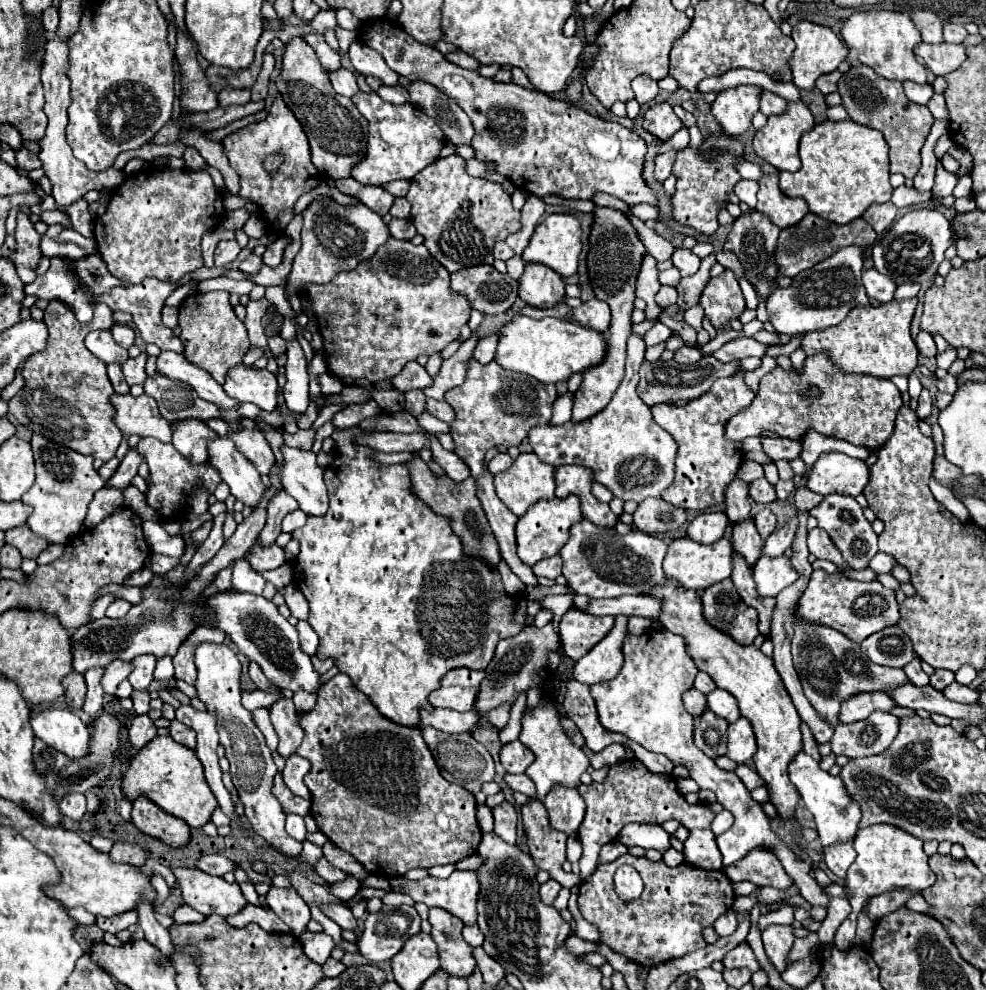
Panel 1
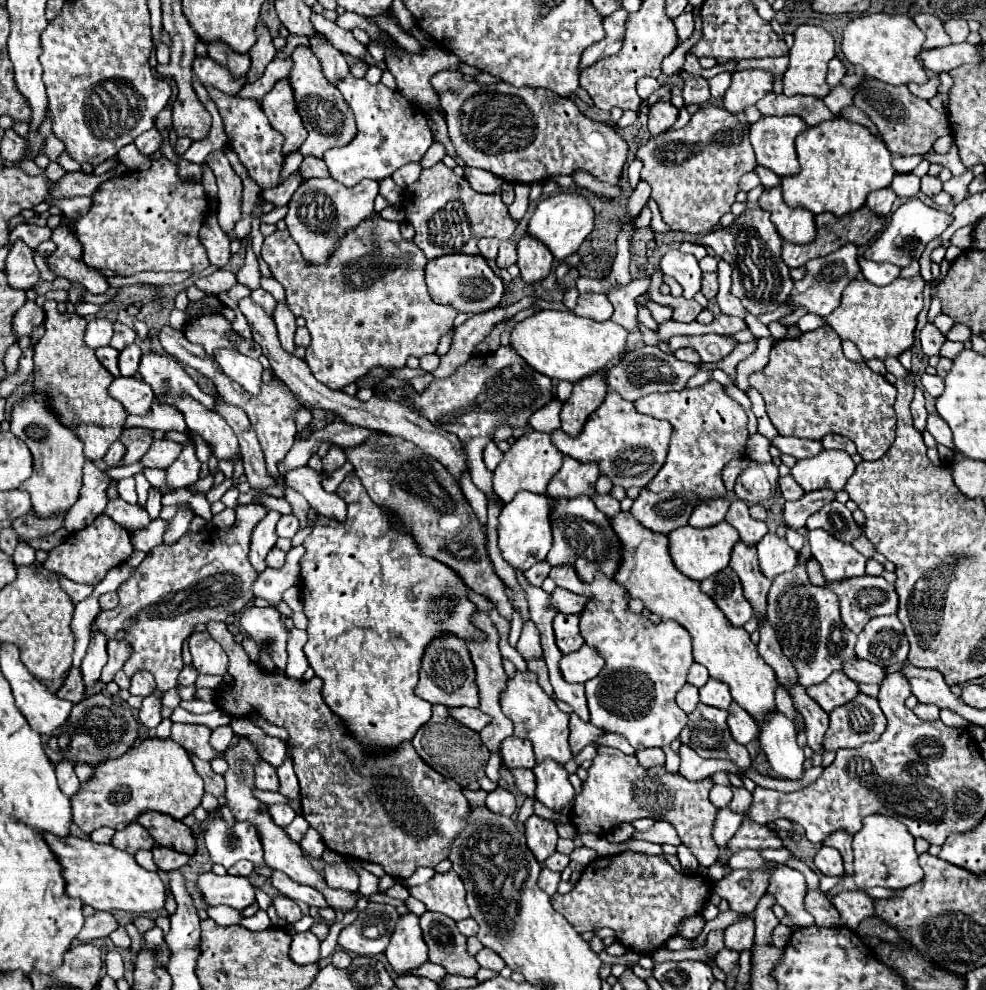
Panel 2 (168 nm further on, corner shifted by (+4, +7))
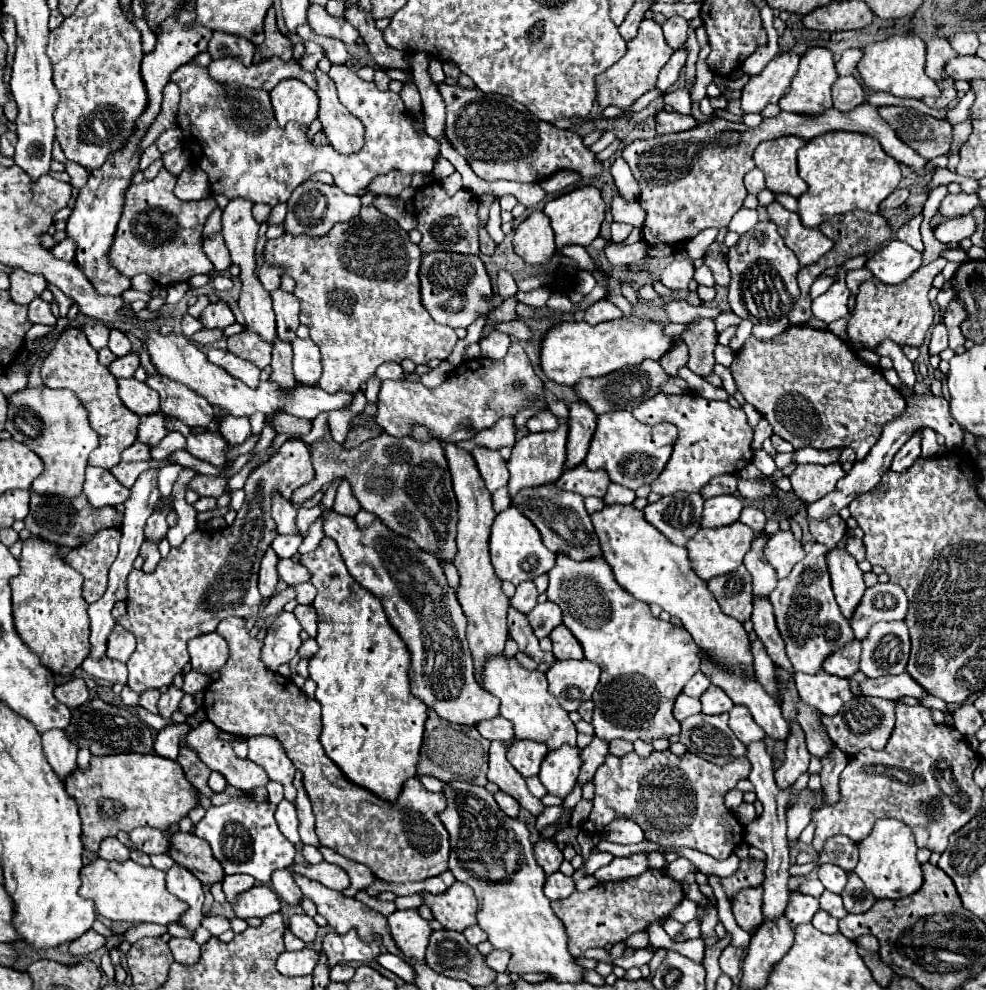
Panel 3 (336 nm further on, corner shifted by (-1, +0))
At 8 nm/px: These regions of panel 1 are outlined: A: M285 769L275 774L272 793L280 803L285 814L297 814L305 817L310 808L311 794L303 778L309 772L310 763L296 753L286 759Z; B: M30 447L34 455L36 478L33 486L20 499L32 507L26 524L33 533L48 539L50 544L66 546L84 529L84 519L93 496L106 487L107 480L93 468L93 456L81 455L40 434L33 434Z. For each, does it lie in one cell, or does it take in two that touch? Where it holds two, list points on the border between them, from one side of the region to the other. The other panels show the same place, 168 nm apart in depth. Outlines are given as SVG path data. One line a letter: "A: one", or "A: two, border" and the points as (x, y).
A: two, border (281, 773), (282, 780), (287, 787), (295, 794), (309, 800)
B: one

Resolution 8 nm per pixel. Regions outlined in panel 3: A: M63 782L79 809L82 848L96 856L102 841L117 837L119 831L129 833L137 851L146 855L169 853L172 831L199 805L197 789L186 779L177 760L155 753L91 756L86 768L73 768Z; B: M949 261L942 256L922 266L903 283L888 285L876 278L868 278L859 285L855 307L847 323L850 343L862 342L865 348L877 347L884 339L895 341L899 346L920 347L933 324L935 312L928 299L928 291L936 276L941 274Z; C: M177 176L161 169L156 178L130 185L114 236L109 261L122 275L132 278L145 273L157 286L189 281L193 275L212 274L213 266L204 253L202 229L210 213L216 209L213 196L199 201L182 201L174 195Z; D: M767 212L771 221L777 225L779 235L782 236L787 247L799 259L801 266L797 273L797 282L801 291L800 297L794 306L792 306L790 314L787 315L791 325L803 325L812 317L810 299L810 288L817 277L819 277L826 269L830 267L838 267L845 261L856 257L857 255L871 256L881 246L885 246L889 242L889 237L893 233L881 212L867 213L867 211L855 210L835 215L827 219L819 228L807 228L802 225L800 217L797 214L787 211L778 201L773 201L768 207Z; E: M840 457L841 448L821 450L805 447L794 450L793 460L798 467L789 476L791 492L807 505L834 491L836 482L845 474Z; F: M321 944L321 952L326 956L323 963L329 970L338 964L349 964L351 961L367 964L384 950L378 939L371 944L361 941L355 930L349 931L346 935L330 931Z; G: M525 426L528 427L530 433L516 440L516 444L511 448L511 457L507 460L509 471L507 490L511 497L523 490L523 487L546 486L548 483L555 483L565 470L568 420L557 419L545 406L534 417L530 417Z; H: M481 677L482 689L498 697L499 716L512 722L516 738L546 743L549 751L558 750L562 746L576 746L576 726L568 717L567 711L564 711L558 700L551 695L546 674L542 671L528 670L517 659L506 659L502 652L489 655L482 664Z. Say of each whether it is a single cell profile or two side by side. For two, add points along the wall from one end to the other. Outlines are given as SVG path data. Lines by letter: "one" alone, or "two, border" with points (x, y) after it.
A: two, border (171, 831), (152, 826), (137, 826), (129, 833)
B: one
C: one
D: two, border (822, 227), (822, 232), (833, 242), (833, 245), (818, 260), (801, 267)
E: two, border (839, 462), (824, 465), (814, 463), (798, 464)
F: one
G: two, border (560, 420), (559, 424), (552, 430), (530, 432)
H: one

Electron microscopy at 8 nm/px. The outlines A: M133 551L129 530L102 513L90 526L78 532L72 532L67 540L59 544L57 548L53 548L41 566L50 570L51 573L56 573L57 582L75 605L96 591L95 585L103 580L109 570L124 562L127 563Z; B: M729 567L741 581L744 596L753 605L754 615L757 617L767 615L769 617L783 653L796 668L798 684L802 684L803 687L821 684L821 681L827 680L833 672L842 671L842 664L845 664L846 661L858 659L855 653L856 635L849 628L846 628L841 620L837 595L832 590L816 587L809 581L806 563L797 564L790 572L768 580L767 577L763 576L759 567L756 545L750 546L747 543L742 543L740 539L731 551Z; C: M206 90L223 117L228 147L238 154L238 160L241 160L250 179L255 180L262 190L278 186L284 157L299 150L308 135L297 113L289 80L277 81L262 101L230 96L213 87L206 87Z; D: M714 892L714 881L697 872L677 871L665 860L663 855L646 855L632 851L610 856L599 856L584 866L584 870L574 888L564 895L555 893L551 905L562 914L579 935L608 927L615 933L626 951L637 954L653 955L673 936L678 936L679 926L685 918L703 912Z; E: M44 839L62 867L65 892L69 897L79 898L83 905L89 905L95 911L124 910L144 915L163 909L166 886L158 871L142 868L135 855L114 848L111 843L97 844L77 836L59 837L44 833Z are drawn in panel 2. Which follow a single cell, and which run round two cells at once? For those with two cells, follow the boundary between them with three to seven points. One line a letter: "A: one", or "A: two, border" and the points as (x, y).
A: two, border (56, 574), (61, 573), (79, 583), (91, 583), (94, 585)
B: two, border (772, 580), (766, 595), (766, 614)
C: two, border (260, 101), (259, 105), (268, 123), (283, 137), (281, 152), (284, 156)
D: one
E: one

